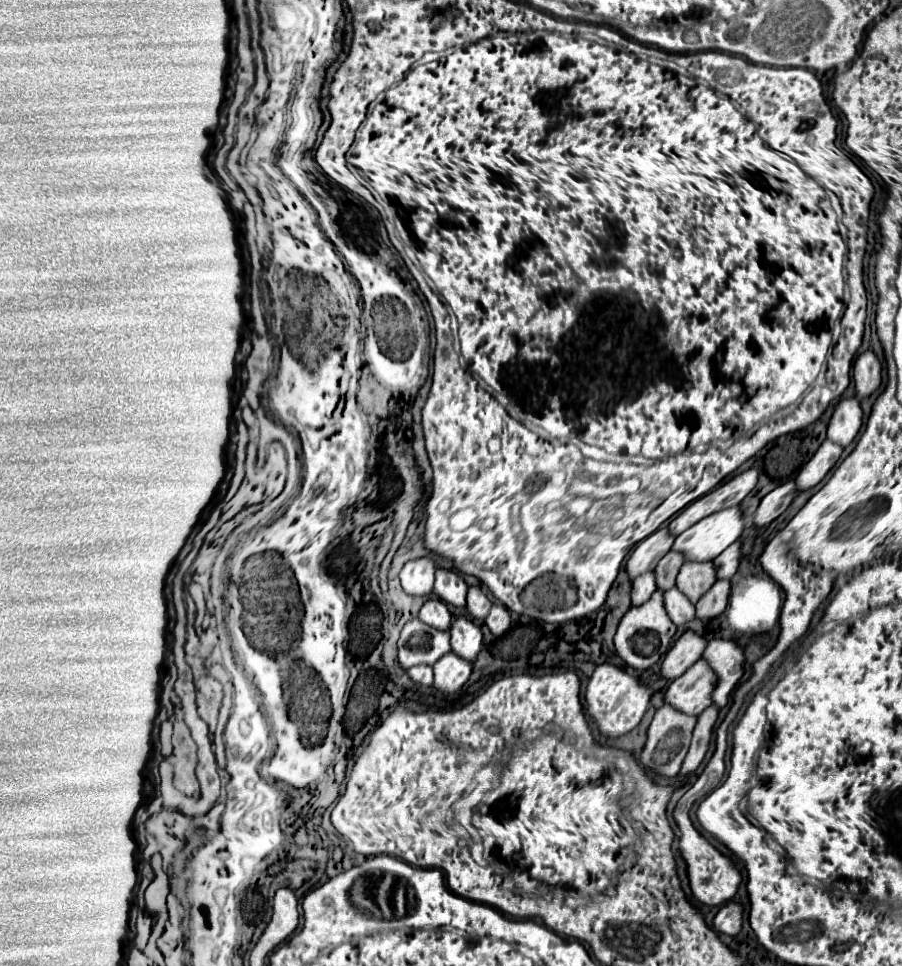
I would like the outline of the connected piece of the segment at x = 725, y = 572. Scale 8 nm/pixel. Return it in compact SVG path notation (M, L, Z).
M740 541L726 547L726 551L722 551L722 555L718 555L714 559L718 579L730 579L738 571L740 559L742 559L742 543Z

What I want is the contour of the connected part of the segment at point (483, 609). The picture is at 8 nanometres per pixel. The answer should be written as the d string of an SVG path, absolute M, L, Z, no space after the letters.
M474 585L468 589L468 599L466 599L466 609L468 609L468 615L470 617L476 617L476 619L484 619L490 611L490 605L492 601L486 597L486 593L482 591L480 585Z

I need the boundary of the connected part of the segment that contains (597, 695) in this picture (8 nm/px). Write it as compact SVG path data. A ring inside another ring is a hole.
M602 663L602 665L596 665L596 669L588 681L586 713L596 719L598 727L604 735L610 735L610 737L624 735L640 723L654 693L656 693L654 687L644 685L638 677L630 675L622 667L616 667L612 663Z

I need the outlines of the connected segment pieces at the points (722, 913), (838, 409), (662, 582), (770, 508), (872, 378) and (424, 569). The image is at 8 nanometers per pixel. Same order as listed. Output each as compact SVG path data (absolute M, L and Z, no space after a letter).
M728 901L714 917L714 929L724 935L738 935L742 929L742 913L744 907L738 901Z
M856 397L840 399L834 407L834 415L828 423L828 439L846 447L862 425L862 407Z
M668 551L666 557L662 557L656 565L656 583L660 589L668 591L670 587L674 587L674 581L676 581L676 575L680 571L684 563L684 555L678 553L678 551Z
M794 481L778 485L774 491L770 491L762 499L762 503L760 503L760 507L754 515L754 525L756 527L770 525L778 515L782 515L790 507L790 503L794 501L796 495L798 495L798 487L796 487Z
M872 349L864 351L854 363L854 381L856 381L856 397L868 397L880 387L882 365Z
M420 557L408 561L400 571L400 581L406 593L410 595L428 595L434 585L436 565L432 557Z

